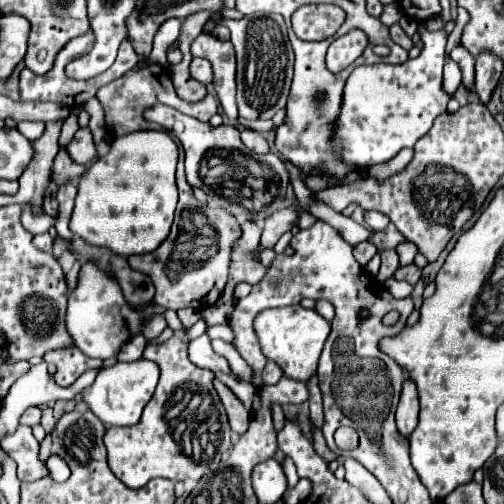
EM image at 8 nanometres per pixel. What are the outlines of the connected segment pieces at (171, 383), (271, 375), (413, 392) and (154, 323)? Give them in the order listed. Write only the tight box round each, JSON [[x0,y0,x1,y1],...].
[[104,334,232,488],[262,362,282,384],[396,380,418,436],[142,316,168,340]]

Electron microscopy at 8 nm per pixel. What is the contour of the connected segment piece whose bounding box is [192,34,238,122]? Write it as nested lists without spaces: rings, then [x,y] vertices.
[[[200,34],[192,42],[192,56],[200,56],[212,62],[214,66],[214,88],[224,108],[224,114],[236,122],[238,106],[236,106],[236,52],[232,42],[218,40],[212,34]]]

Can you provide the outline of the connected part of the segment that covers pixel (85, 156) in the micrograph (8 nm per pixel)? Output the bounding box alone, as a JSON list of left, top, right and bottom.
[66,128,98,166]

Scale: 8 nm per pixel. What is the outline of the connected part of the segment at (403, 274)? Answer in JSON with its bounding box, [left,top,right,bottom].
[394,264,420,284]

